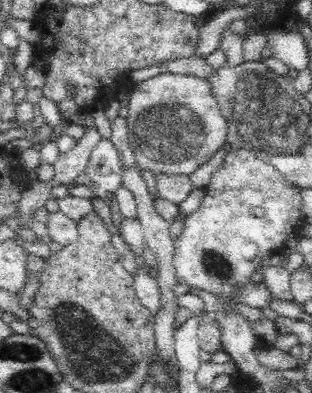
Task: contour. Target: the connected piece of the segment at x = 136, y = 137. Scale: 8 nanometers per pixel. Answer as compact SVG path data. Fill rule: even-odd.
M158 74L143 82L137 83L137 85L134 86L133 93L129 95L129 100L129 117L126 119L129 144L133 149L139 167L141 169L145 168L145 170L149 170L149 172L153 172L154 175L164 172L165 174L186 174L187 176L190 176L190 174L193 174L200 166L203 166L203 164L205 164L218 150L221 150L226 142L228 122L223 116L221 107L219 106L215 95L212 93L208 79L195 78L194 76L185 76L181 74Z

